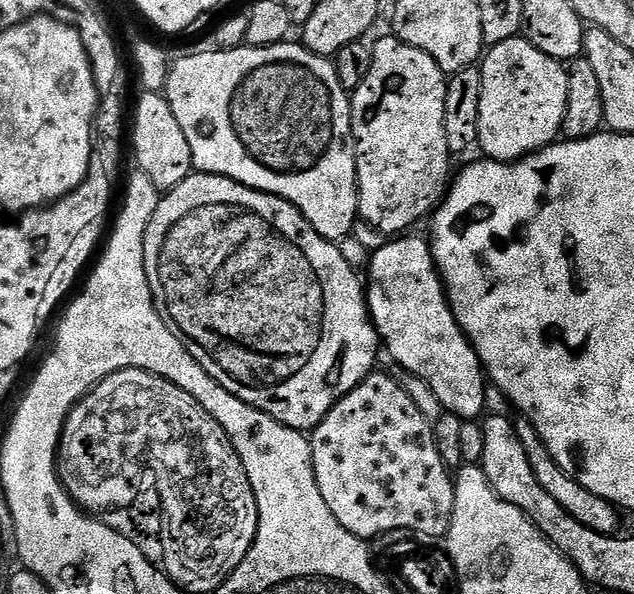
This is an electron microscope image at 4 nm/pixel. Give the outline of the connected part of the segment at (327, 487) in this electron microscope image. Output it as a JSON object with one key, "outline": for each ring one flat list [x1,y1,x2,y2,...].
{"outline":[[380,370,373,371,372,375,366,377,358,387,350,390,350,394,343,396,333,406,330,414,326,414,326,418,322,418,320,425,312,429,310,439,312,442,314,478,318,482,318,490,322,494,322,499,326,502,326,506,330,506,330,514,334,514,334,518,338,518,338,522,342,526,346,526,346,530,350,530,350,534,359,536,365,542,375,541,377,536,385,536,388,532,419,534,424,538,432,538,428,536,442,536,442,538,448,536,448,527,452,521,452,512,456,501,454,476,449,468,445,466,442,454,436,445,433,421,427,420,422,414,422,410,418,410,418,406,414,406,414,398,410,398,410,394,405,390,399,379,391,380,390,377,383,376]]}

